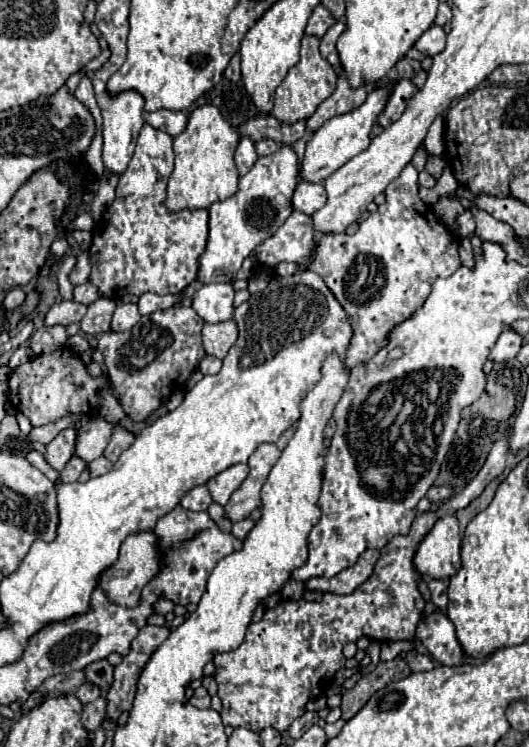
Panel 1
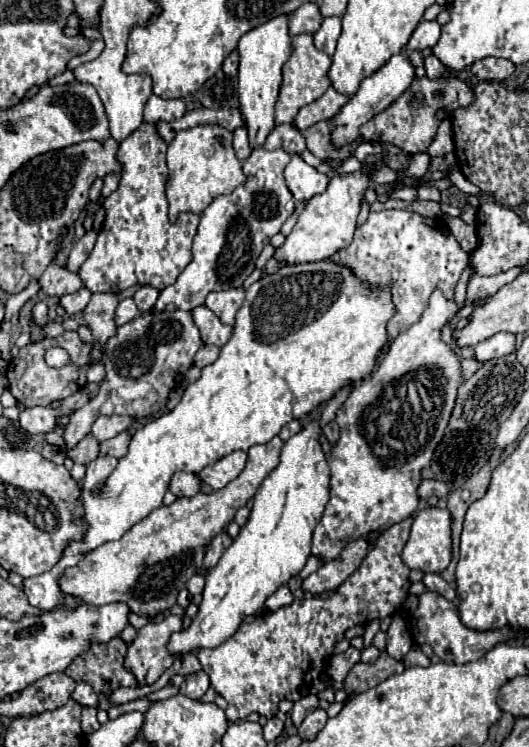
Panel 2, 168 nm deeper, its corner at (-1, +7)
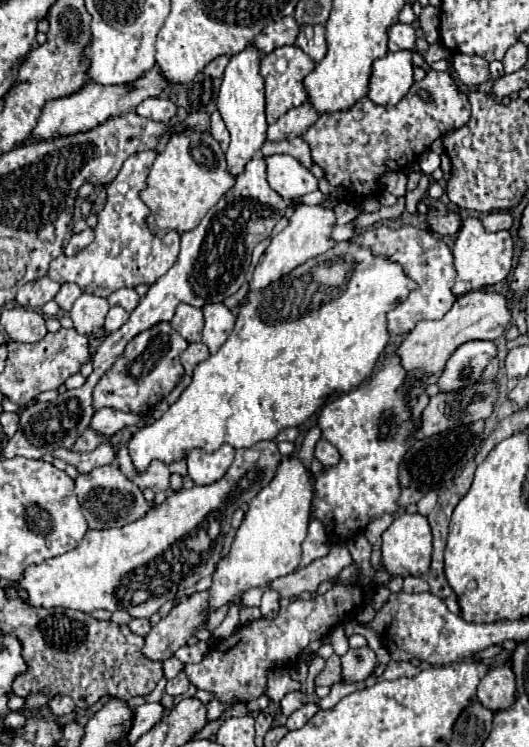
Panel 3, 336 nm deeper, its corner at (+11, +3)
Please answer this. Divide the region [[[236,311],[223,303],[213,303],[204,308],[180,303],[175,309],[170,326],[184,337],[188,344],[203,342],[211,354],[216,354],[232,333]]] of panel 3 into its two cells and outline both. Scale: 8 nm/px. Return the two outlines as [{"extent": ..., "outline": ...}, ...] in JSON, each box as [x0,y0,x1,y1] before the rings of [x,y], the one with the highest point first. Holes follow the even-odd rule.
[{"extent":[170,303,204,344],"outline":[[[186,303],[177,305],[174,317],[170,320],[170,326],[184,337],[188,344],[201,342],[204,324],[202,308],[192,307]]]},{"extent":[202,303,236,354],"outline":[[[213,303],[202,308],[205,324],[202,340],[211,354],[216,354],[232,333],[236,322],[236,311],[223,303]]]}]

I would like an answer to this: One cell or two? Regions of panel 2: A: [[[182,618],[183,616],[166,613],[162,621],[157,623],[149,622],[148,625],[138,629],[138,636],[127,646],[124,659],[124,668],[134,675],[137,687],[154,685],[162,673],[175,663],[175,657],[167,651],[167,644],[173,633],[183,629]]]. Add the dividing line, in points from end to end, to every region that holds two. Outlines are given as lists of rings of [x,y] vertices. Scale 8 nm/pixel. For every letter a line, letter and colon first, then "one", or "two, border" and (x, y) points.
A: one

